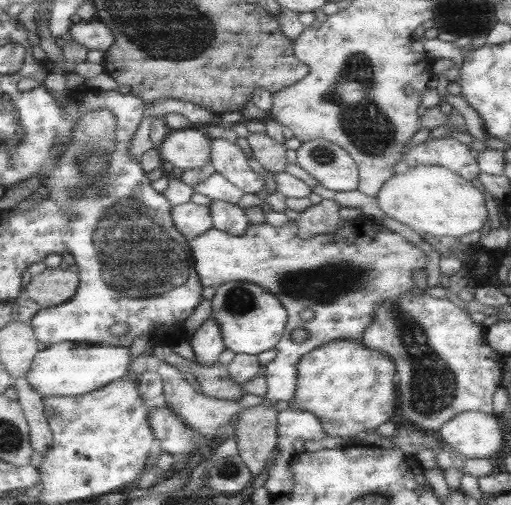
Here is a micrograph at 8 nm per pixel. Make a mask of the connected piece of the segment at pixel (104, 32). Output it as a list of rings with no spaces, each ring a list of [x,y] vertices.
[[[99,19],[93,21],[82,20],[81,23],[72,24],[68,35],[75,42],[87,46],[89,50],[103,52],[109,51],[115,45],[116,40],[113,30],[107,24],[103,24]]]

